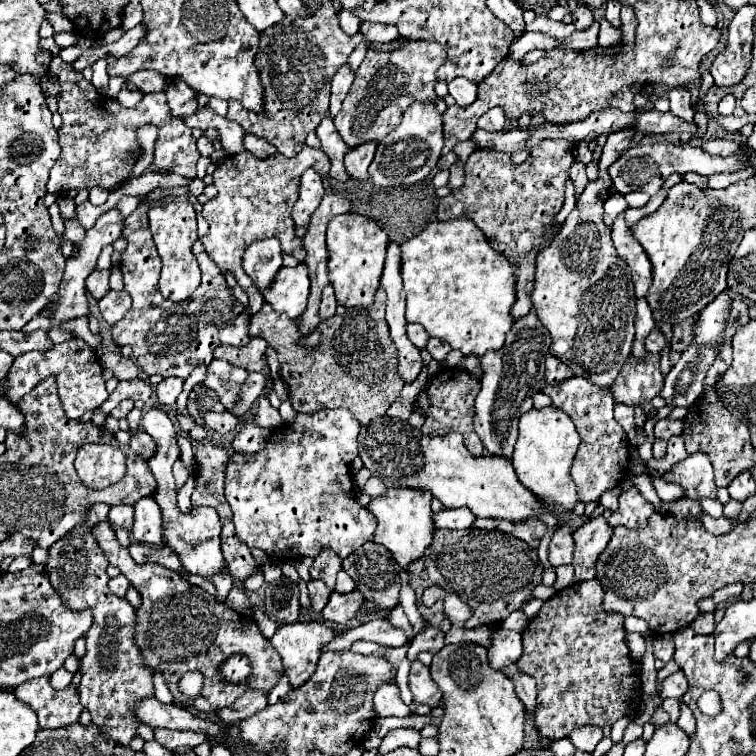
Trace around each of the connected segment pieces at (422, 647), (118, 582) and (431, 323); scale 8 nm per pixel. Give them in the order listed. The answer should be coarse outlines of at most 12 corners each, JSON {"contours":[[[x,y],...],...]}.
{"contours":[[[427,625],[415,637],[407,657],[415,661],[417,653],[437,653],[445,646],[442,631]],[[125,575],[109,581],[109,591],[117,597],[125,597],[129,581]],[[471,219],[399,249],[405,317],[463,355],[503,347],[515,267]]]}

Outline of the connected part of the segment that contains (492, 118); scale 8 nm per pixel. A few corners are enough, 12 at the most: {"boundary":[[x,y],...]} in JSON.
{"boundary":[[499,107],[489,109],[477,123],[485,131],[501,131],[505,113]]}

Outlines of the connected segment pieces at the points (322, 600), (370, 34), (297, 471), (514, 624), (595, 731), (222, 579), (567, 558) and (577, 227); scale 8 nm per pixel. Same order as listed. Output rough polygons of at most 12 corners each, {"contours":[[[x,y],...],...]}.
{"contours":[[[309,581],[309,597],[315,613],[327,605],[329,589],[323,581]],[[361,23],[365,41],[393,41],[399,37],[395,25]],[[347,409],[297,413],[231,455],[237,537],[345,559],[373,537]],[[513,611],[497,623],[501,629],[523,631],[529,619],[523,611]],[[587,725],[571,731],[577,749],[593,753],[603,739],[599,727]],[[225,575],[211,577],[217,587],[215,599],[219,603],[225,601],[233,579]],[[561,525],[549,545],[553,567],[571,565],[573,531]],[[599,179],[537,255],[551,355],[607,387],[631,353],[635,297],[603,223]]]}

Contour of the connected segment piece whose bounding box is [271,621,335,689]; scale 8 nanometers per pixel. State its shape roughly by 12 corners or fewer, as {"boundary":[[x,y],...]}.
{"boundary":[[317,621],[281,625],[271,645],[291,689],[317,669],[335,631]]}

